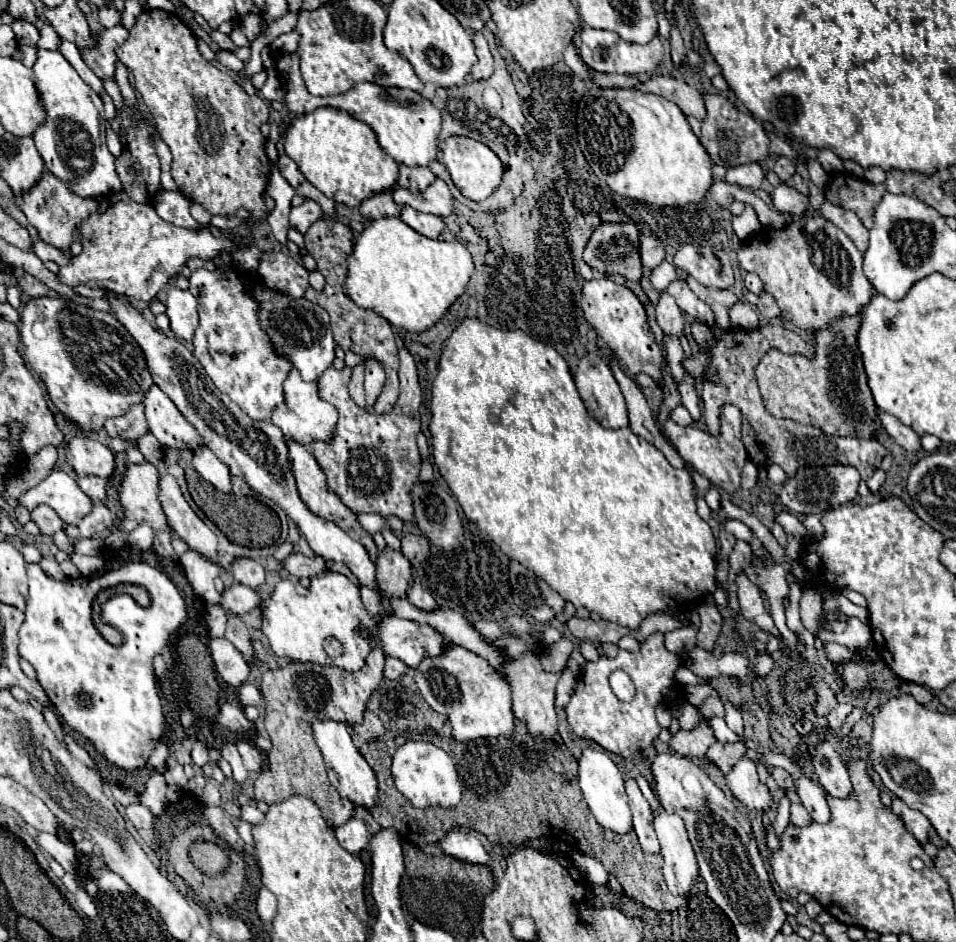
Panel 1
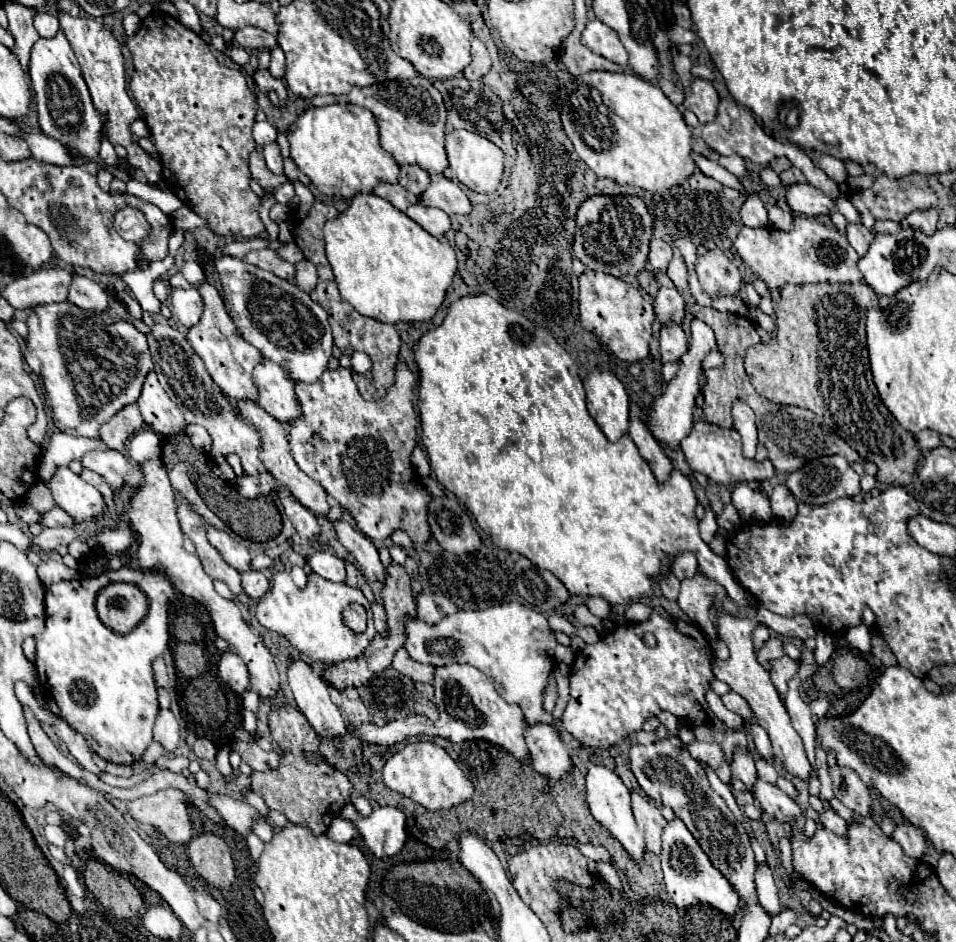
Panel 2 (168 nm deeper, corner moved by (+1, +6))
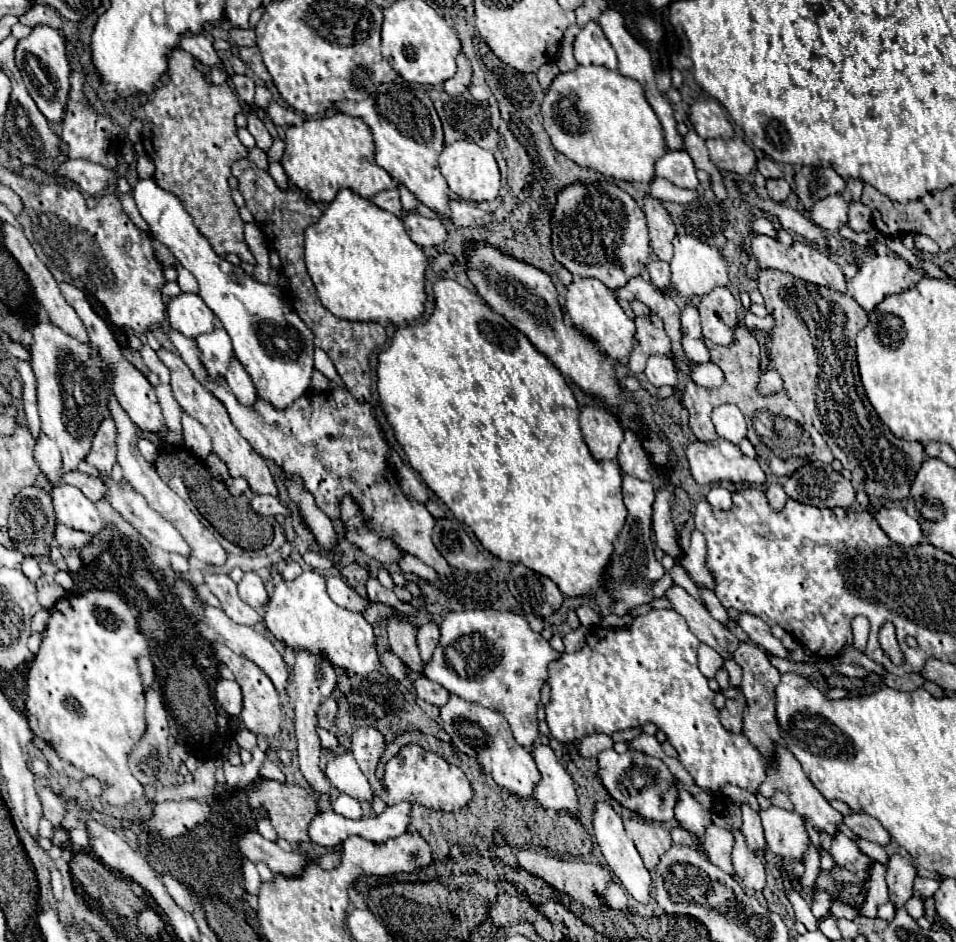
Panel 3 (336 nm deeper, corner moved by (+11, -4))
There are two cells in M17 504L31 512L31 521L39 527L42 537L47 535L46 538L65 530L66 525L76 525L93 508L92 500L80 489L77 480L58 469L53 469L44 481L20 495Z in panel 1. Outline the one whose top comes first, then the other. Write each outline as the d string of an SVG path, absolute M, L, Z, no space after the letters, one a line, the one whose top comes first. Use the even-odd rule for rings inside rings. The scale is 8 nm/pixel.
M53 469L44 481L20 495L17 504L30 512L38 505L48 505L65 525L76 525L93 508L92 500L80 489L77 480L58 469Z
M41 504L36 506L31 512L31 521L33 521L40 529L42 537L46 538L65 530L65 524L60 519L58 513L48 505Z

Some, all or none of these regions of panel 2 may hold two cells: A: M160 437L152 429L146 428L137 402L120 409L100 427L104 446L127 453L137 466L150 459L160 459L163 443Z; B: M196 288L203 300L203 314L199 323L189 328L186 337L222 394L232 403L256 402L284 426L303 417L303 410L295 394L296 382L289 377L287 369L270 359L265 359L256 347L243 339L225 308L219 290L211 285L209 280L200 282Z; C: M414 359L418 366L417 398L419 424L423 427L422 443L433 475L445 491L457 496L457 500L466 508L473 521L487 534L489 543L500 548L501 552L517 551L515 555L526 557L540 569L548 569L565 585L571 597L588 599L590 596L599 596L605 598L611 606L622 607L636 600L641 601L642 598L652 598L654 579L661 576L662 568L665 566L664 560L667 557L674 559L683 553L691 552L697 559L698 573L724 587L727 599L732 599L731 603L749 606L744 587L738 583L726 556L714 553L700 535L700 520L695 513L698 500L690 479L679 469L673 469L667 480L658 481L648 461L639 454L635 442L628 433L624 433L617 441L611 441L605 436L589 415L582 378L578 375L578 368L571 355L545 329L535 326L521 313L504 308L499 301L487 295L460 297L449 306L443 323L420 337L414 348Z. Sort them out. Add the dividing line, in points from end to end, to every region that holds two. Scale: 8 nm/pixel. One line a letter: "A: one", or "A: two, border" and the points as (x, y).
A: two, border (145, 428), (137, 432), (127, 442), (127, 452)
B: two, border (264, 358), (253, 370), (253, 380), (258, 389), (256, 402)
C: one

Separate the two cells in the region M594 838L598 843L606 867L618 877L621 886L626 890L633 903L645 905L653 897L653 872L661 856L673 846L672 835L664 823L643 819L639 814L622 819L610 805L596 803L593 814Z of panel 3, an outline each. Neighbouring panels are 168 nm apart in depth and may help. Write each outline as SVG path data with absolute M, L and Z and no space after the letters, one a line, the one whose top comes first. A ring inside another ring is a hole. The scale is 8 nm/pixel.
M596 803L595 814L593 814L594 838L598 843L603 857L605 857L606 867L618 877L621 886L626 890L633 903L639 902L645 905L653 897L654 879L642 861L639 851L629 836L626 835L624 823L621 816L614 811L610 805Z
M639 814L622 819L626 835L633 841L645 868L653 873L661 856L673 846L672 835L664 823L643 819Z

